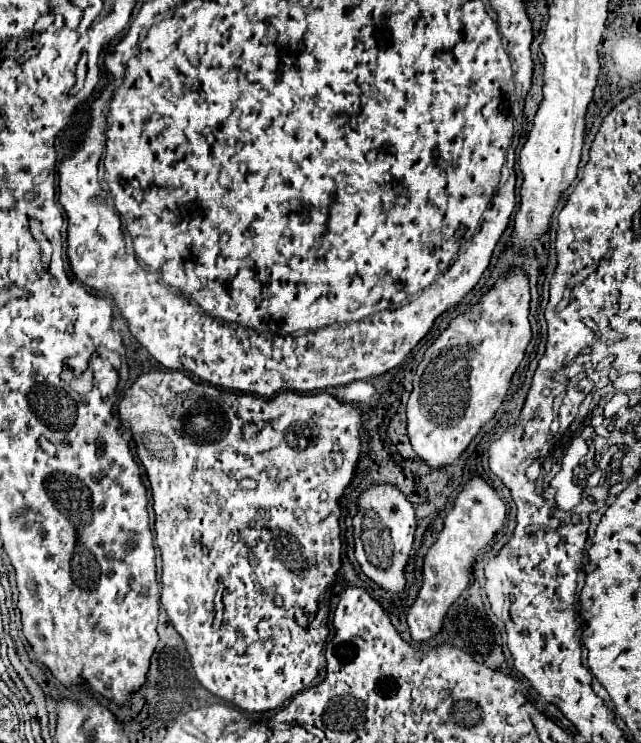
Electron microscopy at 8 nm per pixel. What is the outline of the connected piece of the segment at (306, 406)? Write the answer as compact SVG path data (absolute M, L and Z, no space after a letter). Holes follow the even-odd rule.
M152 371L140 375L134 385L126 391L124 399L118 405L120 419L124 427L134 433L138 457L146 469L148 481L152 485L152 499L154 499L154 513L156 513L156 545L162 553L162 607L168 613L168 619L176 627L176 631L184 637L186 649L192 659L192 667L196 679L214 695L238 705L246 711L270 711L284 705L292 695L310 687L316 679L320 669L320 657L324 651L324 641L328 637L328 627L322 623L320 629L300 627L294 617L294 605L302 605L306 613L312 617L318 611L318 595L326 591L334 583L334 575L340 569L340 507L338 499L344 495L344 489L352 481L354 467L360 455L360 411L358 405L344 405L336 401L328 393L314 393L314 395L300 395L292 391L278 393L272 399L260 399L252 394L234 393L234 391L220 391L206 383L196 383L188 375L180 371ZM246 425L256 425L256 433L252 437L244 435ZM288 431L294 431L294 437L300 445L292 445L288 441ZM216 581L224 583L224 619L220 631L212 631L214 619L214 595L216 595Z

